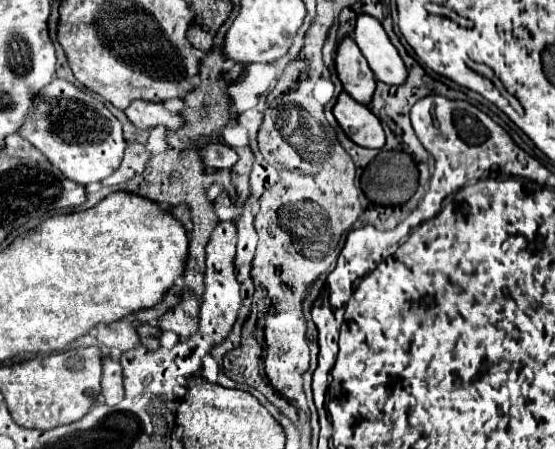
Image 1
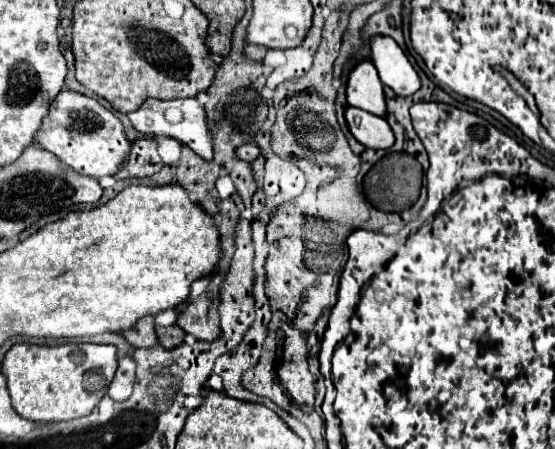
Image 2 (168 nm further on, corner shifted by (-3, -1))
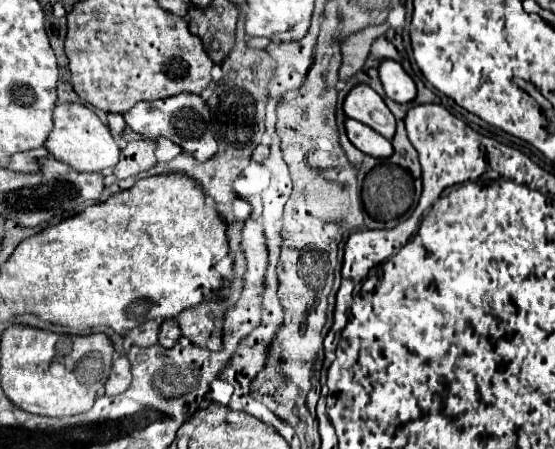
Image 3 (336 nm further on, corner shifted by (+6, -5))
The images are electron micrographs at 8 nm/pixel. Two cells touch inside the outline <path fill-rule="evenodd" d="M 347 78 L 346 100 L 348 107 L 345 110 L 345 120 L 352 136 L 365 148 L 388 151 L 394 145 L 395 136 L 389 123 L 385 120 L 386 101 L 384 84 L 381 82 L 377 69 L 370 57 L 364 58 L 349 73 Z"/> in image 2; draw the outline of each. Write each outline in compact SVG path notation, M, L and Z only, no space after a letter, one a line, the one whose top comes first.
M370 57L360 60L348 77L346 89L348 105L384 117L386 115L384 84Z
M348 105L345 120L352 136L365 148L388 151L394 145L396 139L393 130L384 117Z

